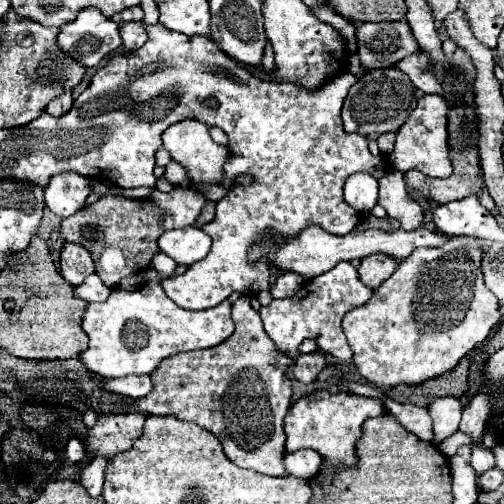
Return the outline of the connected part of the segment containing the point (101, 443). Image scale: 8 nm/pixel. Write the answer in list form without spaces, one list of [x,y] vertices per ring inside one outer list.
[[[110,414],[100,416],[96,426],[90,428],[86,438],[86,450],[90,454],[102,454],[106,458],[116,456],[132,448],[132,444],[142,436],[144,414]]]

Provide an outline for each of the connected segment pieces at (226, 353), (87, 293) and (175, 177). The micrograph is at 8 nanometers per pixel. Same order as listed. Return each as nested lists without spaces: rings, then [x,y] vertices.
[[[240,296],[232,304],[232,320],[236,324],[236,330],[220,346],[184,352],[164,360],[160,368],[152,374],[152,380],[156,380],[156,388],[148,396],[138,400],[138,408],[148,414],[174,414],[180,420],[190,420],[200,424],[202,428],[208,428],[220,438],[226,456],[240,468],[250,468],[268,476],[286,476],[284,416],[290,408],[292,398],[290,378],[286,376],[286,372],[294,360],[286,352],[280,352],[276,344],[272,344],[262,328],[260,314],[250,306],[246,296]]]
[[[88,276],[84,280],[84,284],[76,286],[76,298],[82,298],[86,302],[104,302],[108,296],[110,296],[110,288],[96,276]]]
[[[172,160],[168,166],[166,166],[164,178],[166,178],[170,184],[174,184],[174,186],[180,186],[180,184],[188,182],[188,174],[186,174],[186,168],[184,168],[182,164],[174,162],[174,160]]]

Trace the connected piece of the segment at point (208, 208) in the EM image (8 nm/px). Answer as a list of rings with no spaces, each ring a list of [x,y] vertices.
[[[206,202],[206,206],[202,208],[202,214],[199,215],[193,226],[201,228],[204,224],[214,219],[214,202]]]

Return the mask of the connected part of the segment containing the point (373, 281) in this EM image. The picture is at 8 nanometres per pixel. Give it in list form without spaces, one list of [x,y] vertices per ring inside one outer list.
[[[376,252],[376,254],[370,254],[368,258],[362,260],[358,272],[360,272],[360,278],[364,280],[364,284],[368,284],[370,288],[376,290],[384,280],[388,280],[392,276],[392,272],[398,266],[400,266],[400,260],[386,256],[382,252]]]

